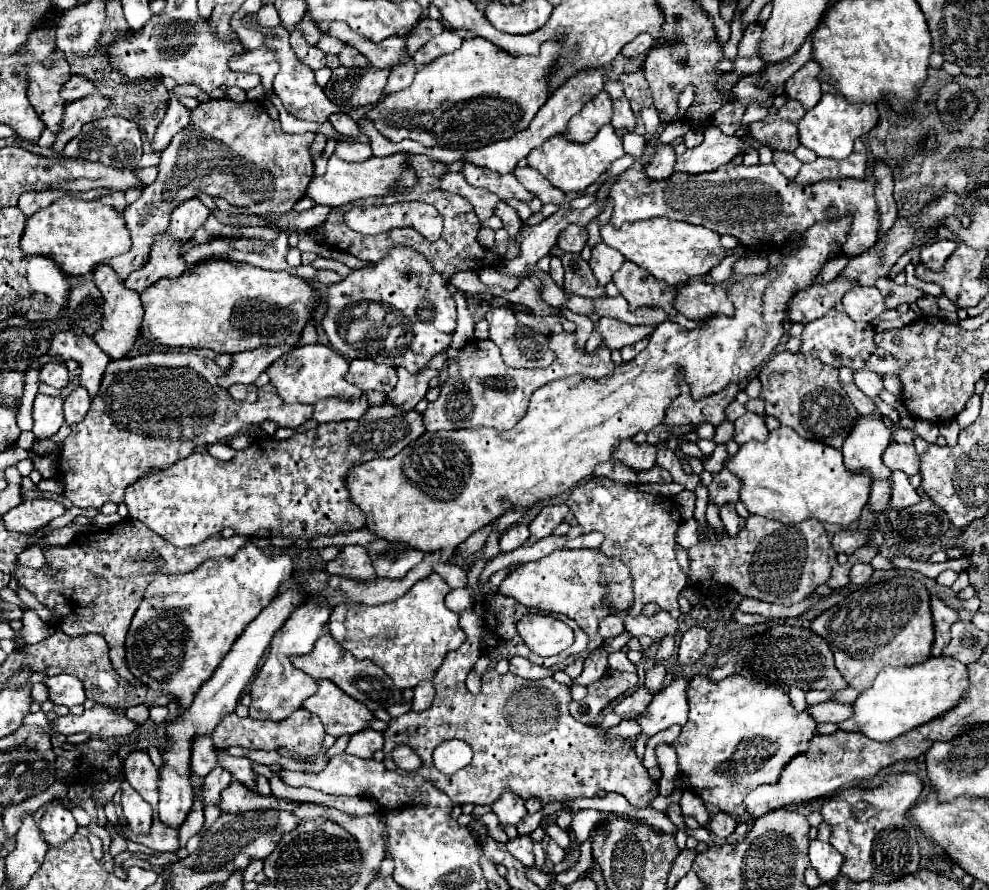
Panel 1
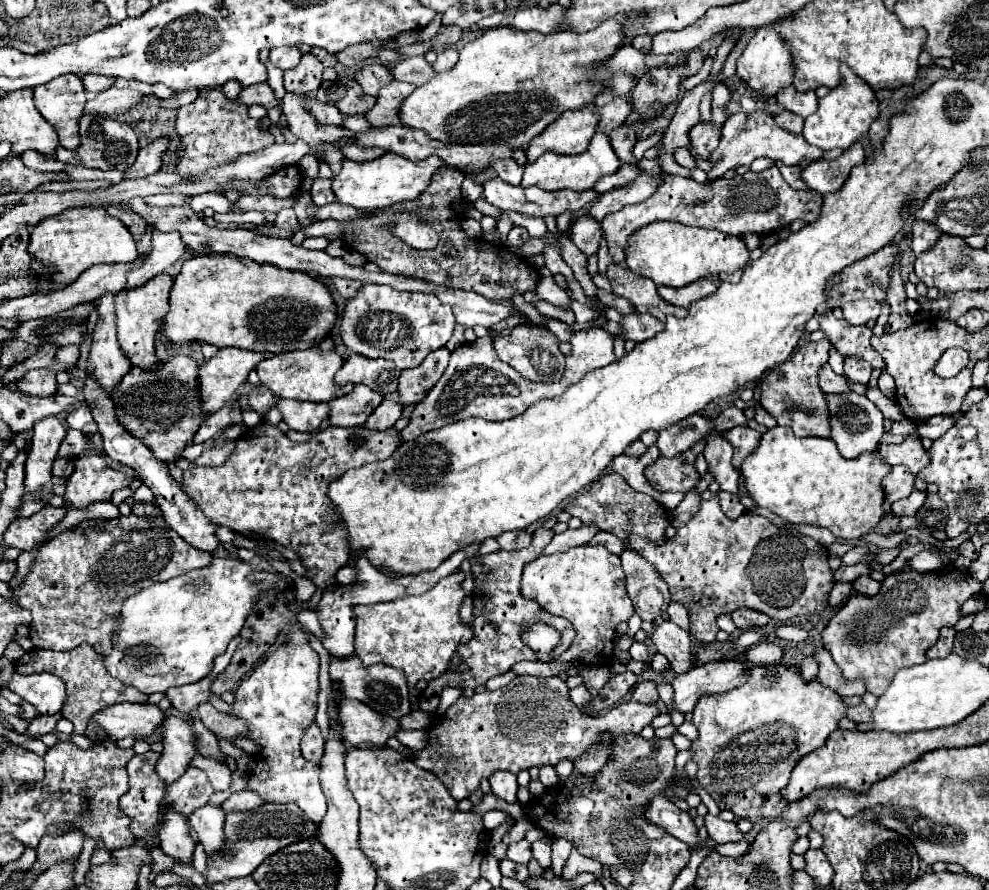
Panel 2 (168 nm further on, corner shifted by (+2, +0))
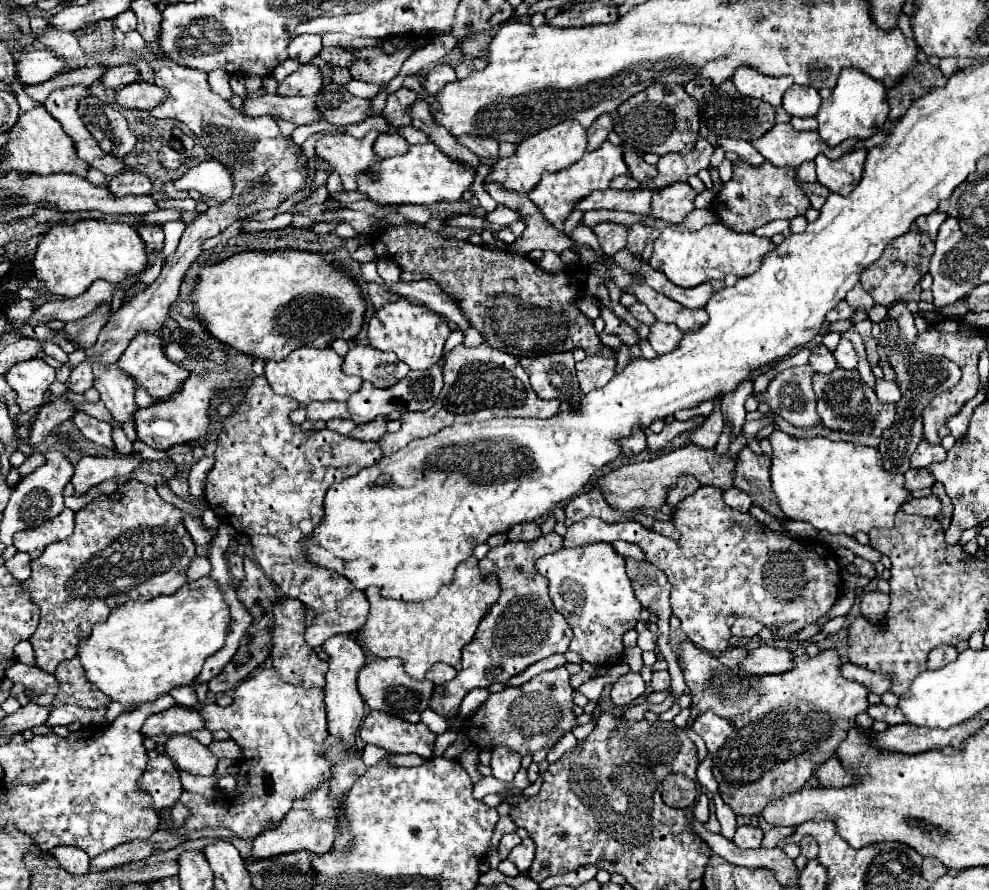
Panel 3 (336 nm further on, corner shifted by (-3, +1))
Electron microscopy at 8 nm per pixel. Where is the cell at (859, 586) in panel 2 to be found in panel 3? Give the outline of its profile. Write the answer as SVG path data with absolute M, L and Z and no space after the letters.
M868 591L868 593L862 595L860 609L862 609L862 615L866 619L870 619L872 623L880 623L886 617L888 605L890 605L890 599L888 599L886 593L882 593L882 591Z

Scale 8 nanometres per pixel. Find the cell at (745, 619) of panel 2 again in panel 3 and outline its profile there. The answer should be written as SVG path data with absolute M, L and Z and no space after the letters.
M742 615L742 617L736 619L736 623L730 627L730 631L732 631L732 635L736 635L736 637L754 637L754 635L760 633L762 627L764 627L764 625L762 625L760 621Z

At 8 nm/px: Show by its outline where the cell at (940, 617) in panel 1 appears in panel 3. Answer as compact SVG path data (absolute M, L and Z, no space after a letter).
M940 645L940 647L936 647L936 649L930 651L930 655L928 655L928 669L944 667L946 663L952 663L956 657L958 657L956 647L952 647L952 645Z

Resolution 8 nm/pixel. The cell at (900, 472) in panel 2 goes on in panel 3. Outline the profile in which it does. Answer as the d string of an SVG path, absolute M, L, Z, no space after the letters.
M910 469L910 471L904 473L904 479L906 479L904 487L906 487L910 493L934 485L934 477L930 475L928 469Z

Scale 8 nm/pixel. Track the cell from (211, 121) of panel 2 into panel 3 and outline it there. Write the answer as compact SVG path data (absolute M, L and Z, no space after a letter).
M216 69L216 71L208 73L210 89L212 89L216 95L220 95L224 101L230 101L232 95L234 95L232 89L230 89L230 85L228 85L228 79L230 79L230 75L228 75L226 71L222 71L222 69Z

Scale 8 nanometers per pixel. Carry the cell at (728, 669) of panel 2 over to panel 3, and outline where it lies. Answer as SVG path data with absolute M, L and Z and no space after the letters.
M760 645L752 653L748 653L740 661L740 669L752 675L768 675L768 673L782 673L792 667L792 651L786 647L768 647Z

